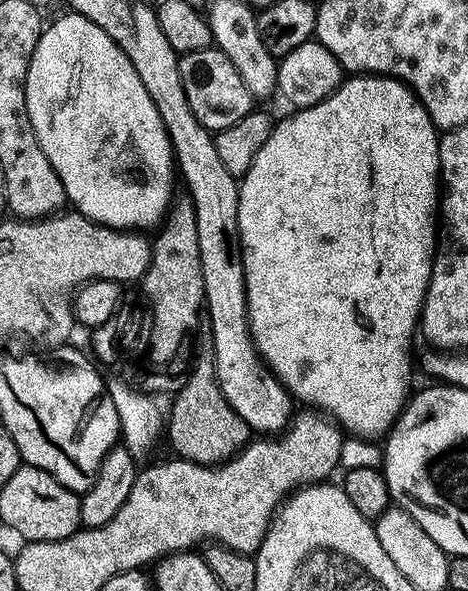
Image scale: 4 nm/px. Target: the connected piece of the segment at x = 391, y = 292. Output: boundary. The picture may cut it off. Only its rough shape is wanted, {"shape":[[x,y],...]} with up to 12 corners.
{"shape":[[350,75],[238,187],[290,396],[385,438],[436,252],[440,131]]}

